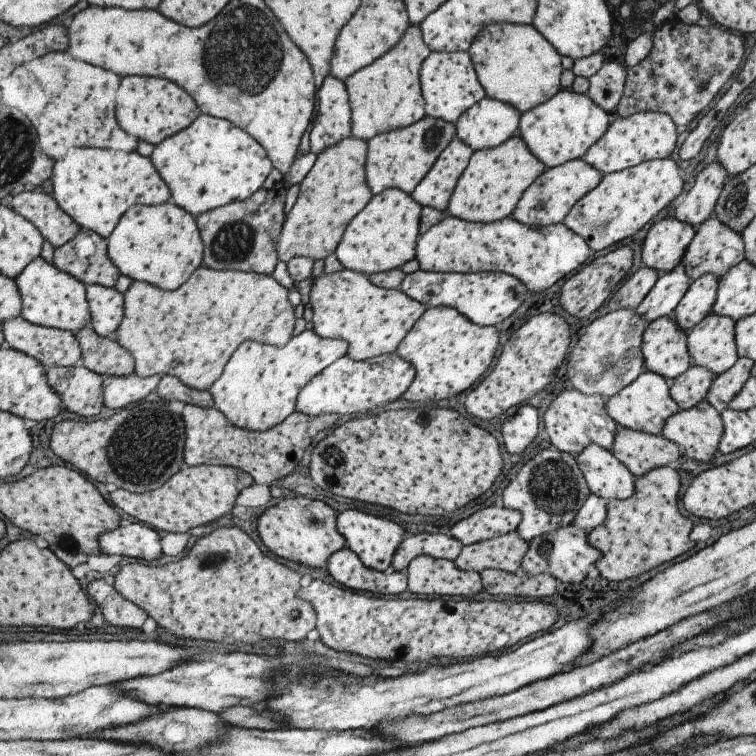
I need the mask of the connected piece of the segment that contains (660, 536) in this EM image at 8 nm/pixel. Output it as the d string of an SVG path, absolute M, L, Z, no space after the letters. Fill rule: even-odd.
M666 466L652 469L641 477L637 477L635 491L630 498L607 501L607 515L603 524L587 534L588 542L602 551L602 558L595 562L595 566L604 578L618 582L624 578L640 576L642 572L658 568L660 564L666 564L676 556L682 556L684 552L694 548L695 542L689 539L693 523L692 520L680 514L678 494L680 494L680 475L676 470Z

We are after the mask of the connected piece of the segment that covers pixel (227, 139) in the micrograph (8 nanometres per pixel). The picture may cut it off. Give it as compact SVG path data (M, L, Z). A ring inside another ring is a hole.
M204 114L196 118L188 128L155 145L150 159L171 190L172 202L194 217L234 201L249 199L256 191L262 189L262 184L273 167L266 149L257 143L255 138L240 127L234 126L229 120Z

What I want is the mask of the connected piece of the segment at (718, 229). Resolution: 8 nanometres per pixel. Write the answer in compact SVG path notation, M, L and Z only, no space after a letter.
M712 215L698 226L692 242L687 246L682 257L681 264L684 265L689 281L694 282L703 274L713 274L721 279L733 266L744 259L746 258L743 236Z

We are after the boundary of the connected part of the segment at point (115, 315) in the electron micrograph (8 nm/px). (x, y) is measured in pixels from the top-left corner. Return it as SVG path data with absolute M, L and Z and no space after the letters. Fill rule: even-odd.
M86 285L90 326L102 337L113 337L125 315L124 296L115 287Z

